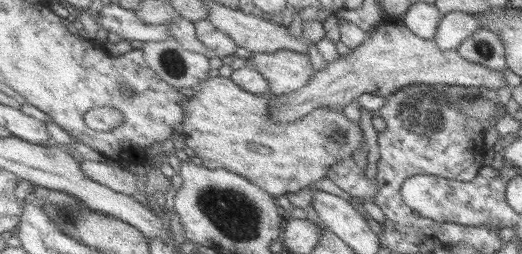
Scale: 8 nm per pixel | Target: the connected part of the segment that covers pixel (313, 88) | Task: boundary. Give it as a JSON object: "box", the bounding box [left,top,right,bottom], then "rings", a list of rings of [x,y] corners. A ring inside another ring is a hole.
{"box":[270,22,506,122],"rings":[[[384,22],[367,35],[367,41],[352,50],[351,53],[340,56],[335,61],[314,73],[310,83],[300,90],[285,95],[270,94],[273,101],[272,121],[293,122],[309,115],[317,109],[342,110],[359,99],[361,95],[370,93],[387,98],[395,92],[407,87],[441,84],[457,87],[483,86],[495,91],[506,85],[503,69],[493,71],[484,65],[471,63],[457,50],[441,50],[437,42],[419,37],[402,22]]]}

